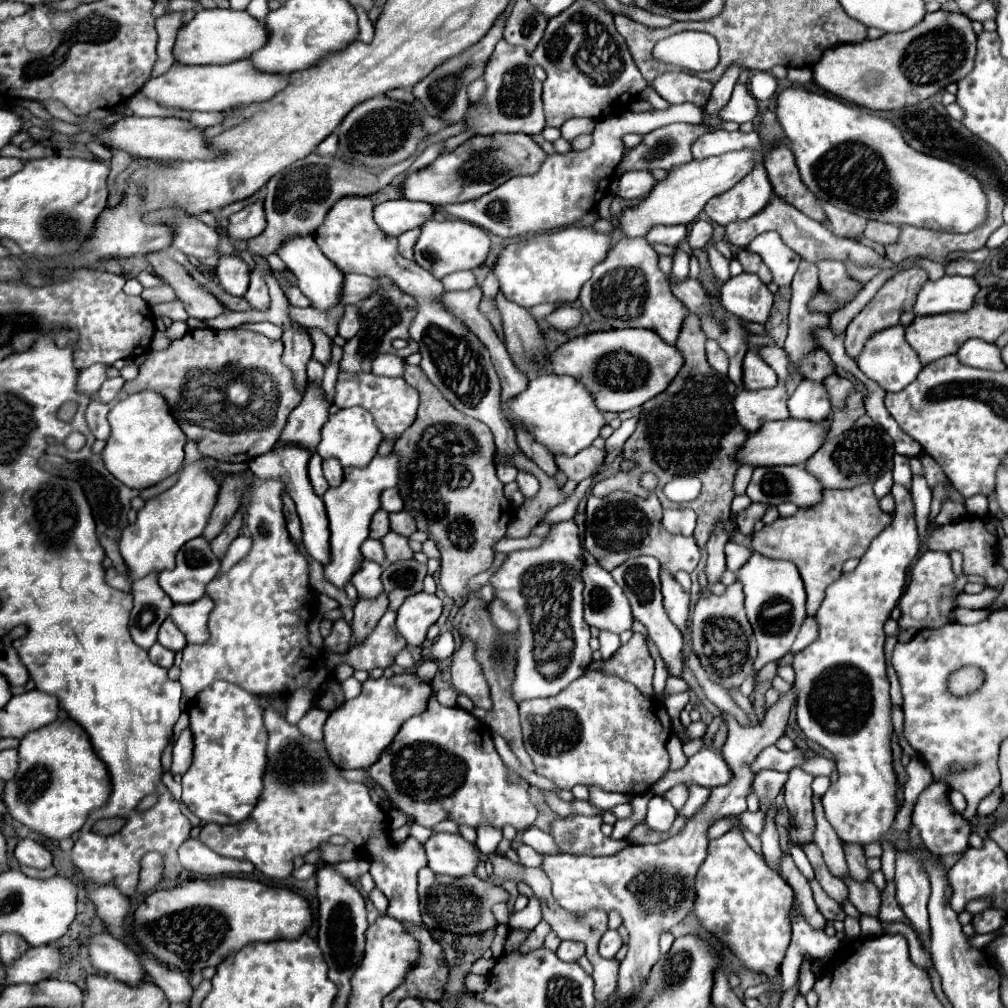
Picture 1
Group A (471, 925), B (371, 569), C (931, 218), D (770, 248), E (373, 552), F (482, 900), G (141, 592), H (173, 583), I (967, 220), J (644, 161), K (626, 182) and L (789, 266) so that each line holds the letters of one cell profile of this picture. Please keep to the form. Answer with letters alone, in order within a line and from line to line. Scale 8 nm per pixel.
A F
B
C I
D L
E
G
H
J
K

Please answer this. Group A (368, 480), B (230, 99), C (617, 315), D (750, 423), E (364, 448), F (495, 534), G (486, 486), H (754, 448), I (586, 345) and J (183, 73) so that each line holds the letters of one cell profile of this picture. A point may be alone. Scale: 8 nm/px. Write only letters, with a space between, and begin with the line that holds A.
A
B J
C
D
E
F G
H
I

